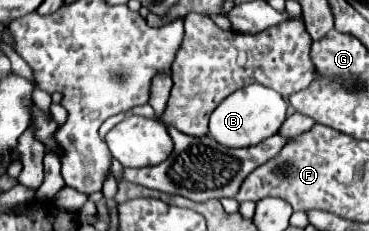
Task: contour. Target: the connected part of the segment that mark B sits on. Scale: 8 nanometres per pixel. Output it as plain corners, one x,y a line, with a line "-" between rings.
249,84
231,96
227,96
211,114
209,134
223,146
245,148
263,142
265,138
277,134
279,126
287,118
287,102
271,88
261,84

